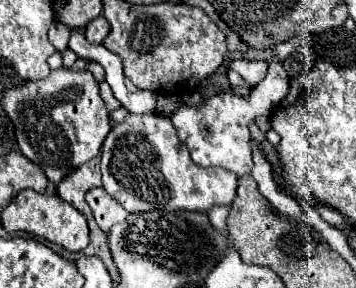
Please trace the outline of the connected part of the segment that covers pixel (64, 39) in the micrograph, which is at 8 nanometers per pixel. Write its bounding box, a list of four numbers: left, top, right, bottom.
[48,22,70,52]

